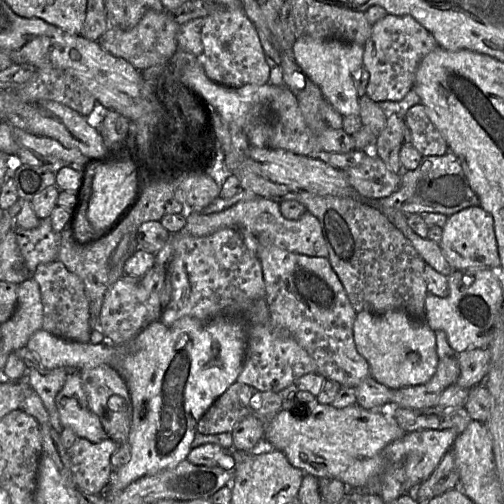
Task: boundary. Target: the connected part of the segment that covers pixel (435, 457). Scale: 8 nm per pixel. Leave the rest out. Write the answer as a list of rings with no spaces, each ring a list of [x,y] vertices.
[[[455,429],[410,431],[388,444],[383,450],[388,468],[382,476],[382,489],[377,495],[384,501],[391,501],[404,494],[411,494],[437,468],[459,433]]]

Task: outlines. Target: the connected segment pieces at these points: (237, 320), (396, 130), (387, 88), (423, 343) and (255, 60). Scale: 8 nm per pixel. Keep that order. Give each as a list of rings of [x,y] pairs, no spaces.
[[[220,315],[209,321],[184,316],[172,325],[154,321],[133,340],[114,345],[107,341],[99,344],[82,343],[57,337],[44,329],[36,331],[26,347],[37,354],[47,369],[65,368],[82,371],[100,365],[113,368],[124,380],[132,403],[132,424],[128,438],[130,459],[112,471],[105,490],[95,495],[116,494],[137,479],[158,471],[175,467],[187,459],[197,433],[197,424],[211,405],[237,381],[242,371],[248,340],[248,325],[242,317]]]
[[[391,114],[386,119],[386,126],[378,136],[371,153],[380,158],[387,168],[396,174],[401,174],[403,169],[399,160],[402,144],[402,133],[405,126],[404,119]]]
[[[387,14],[372,25],[371,35],[363,46],[362,67],[369,74],[366,96],[376,103],[402,100],[413,88],[419,63],[437,47],[440,46],[433,35],[411,16]]]
[[[402,310],[382,314],[356,313],[353,338],[357,351],[369,364],[371,376],[391,389],[424,384],[436,372],[440,358],[434,331]]]
[[[243,7],[223,8],[209,14],[201,29],[203,53],[201,63],[208,78],[226,87],[269,83],[270,67],[258,33]]]

